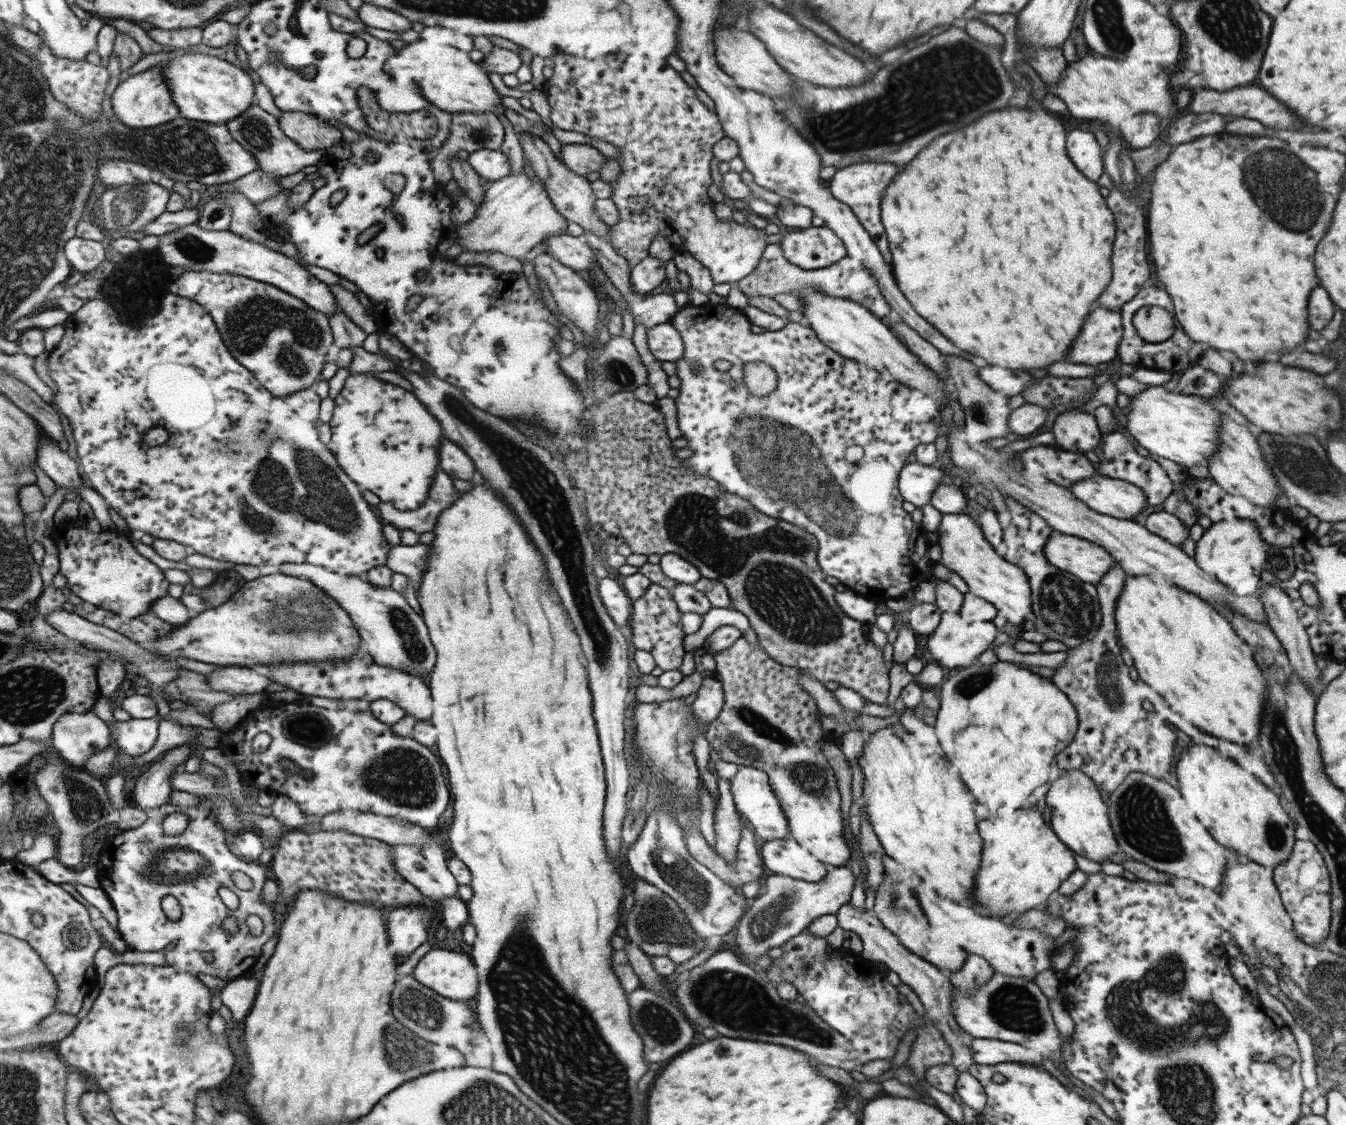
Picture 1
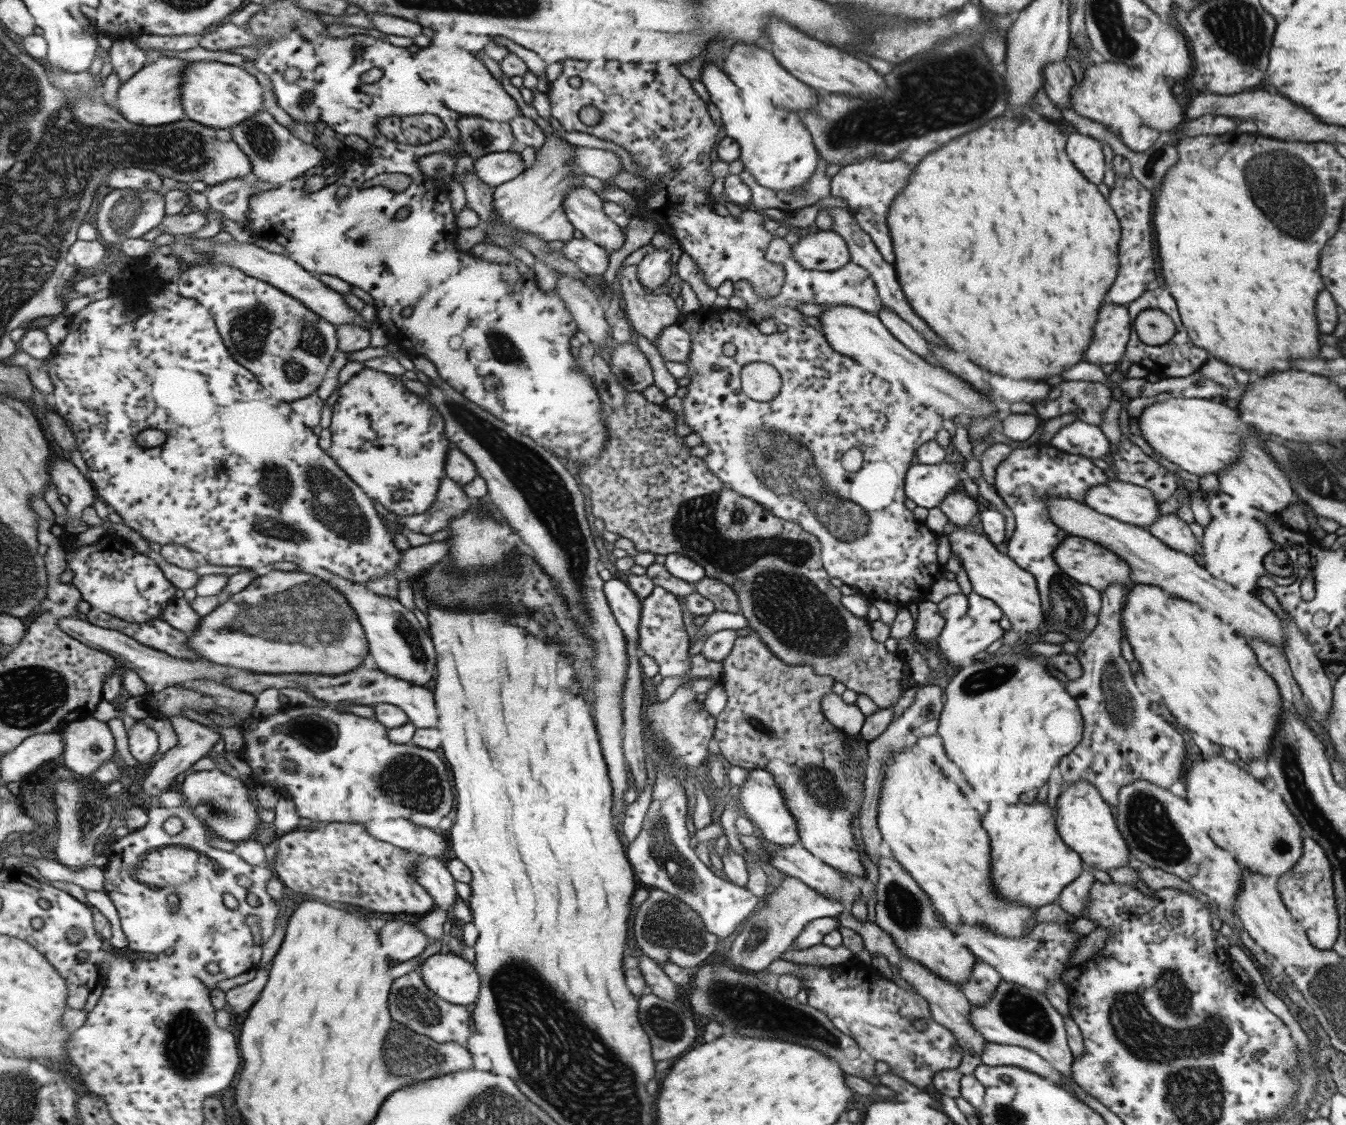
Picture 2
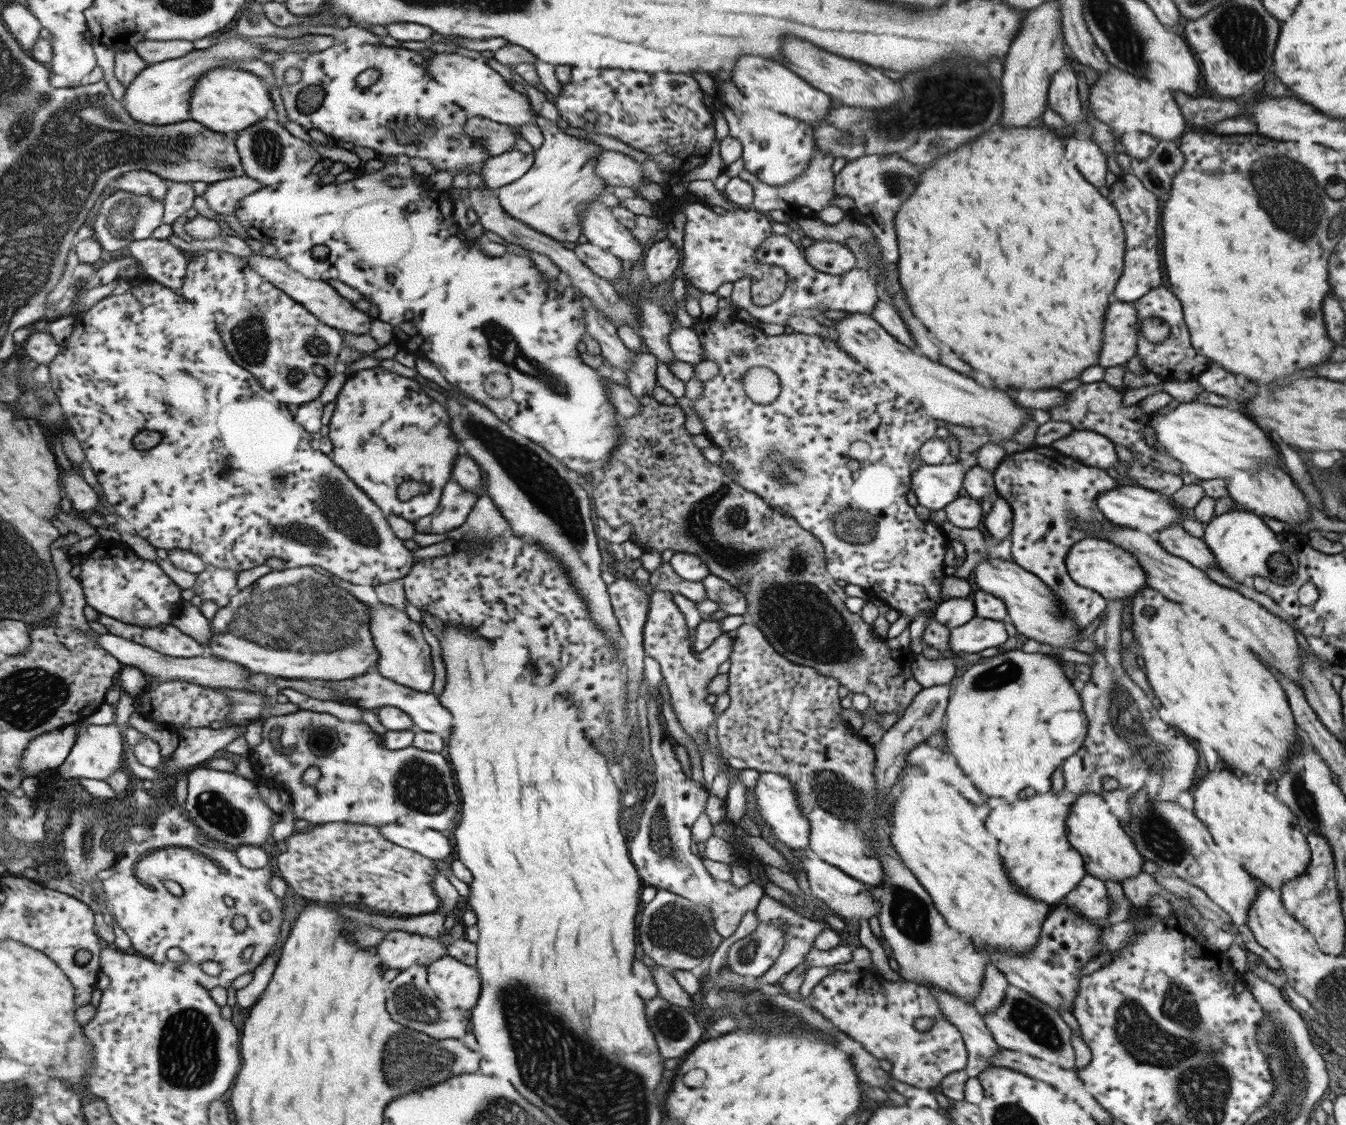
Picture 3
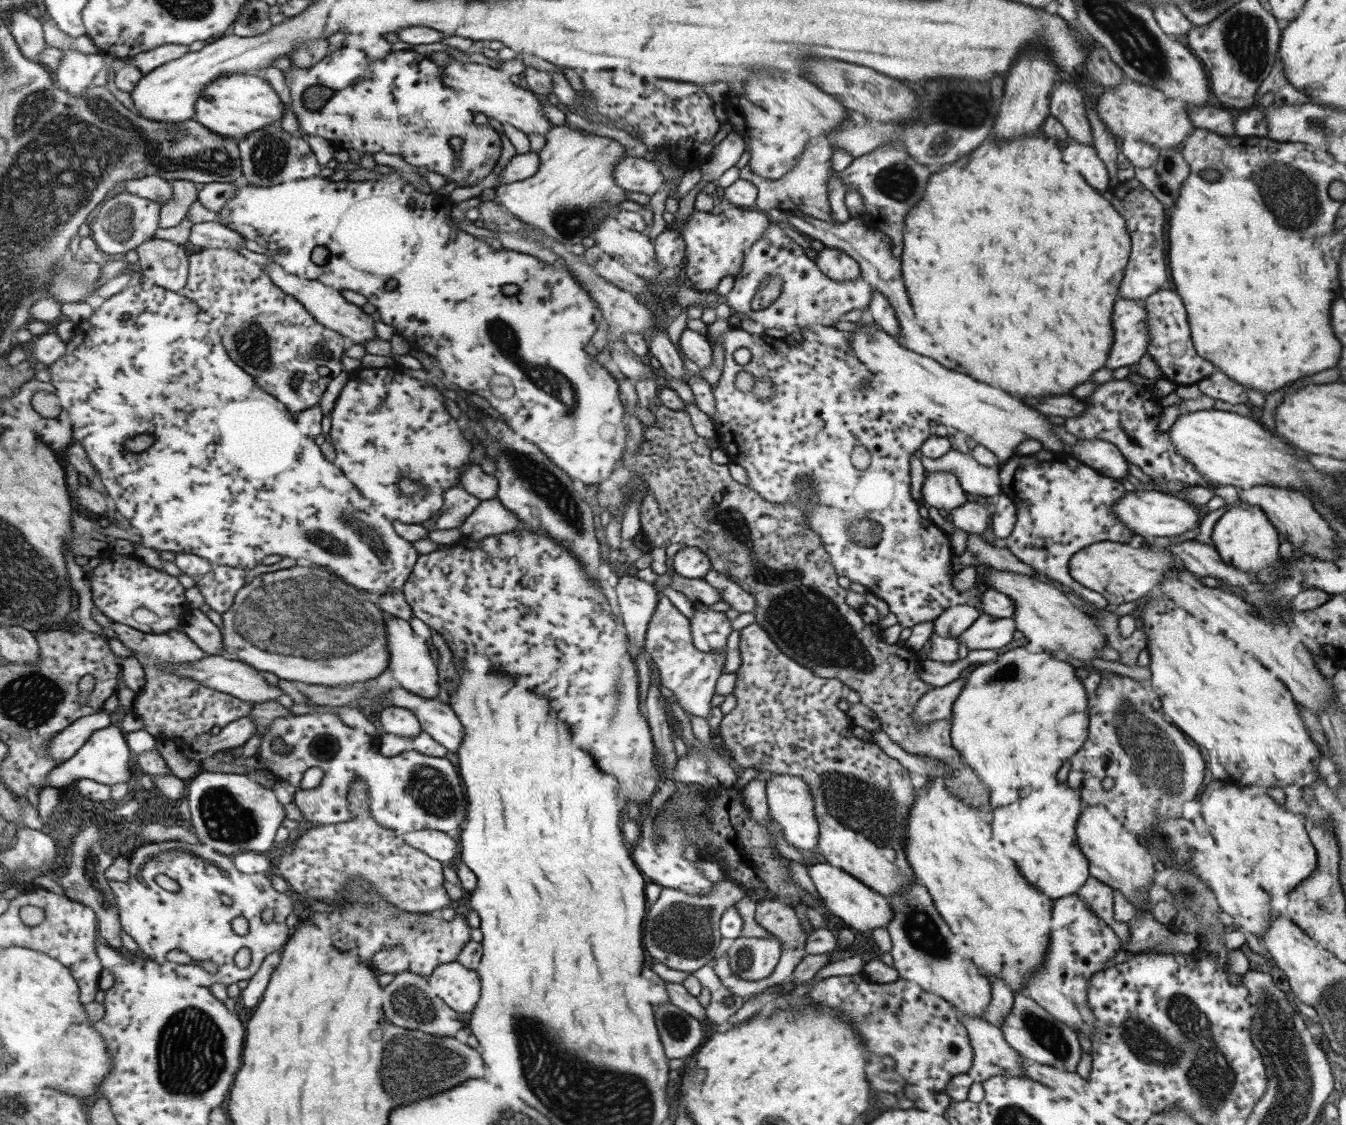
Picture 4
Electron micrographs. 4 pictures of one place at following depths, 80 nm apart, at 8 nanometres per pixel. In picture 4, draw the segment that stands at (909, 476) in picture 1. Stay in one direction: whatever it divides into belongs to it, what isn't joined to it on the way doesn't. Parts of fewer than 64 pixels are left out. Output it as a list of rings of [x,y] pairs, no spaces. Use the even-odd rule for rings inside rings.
[[[945,471],[924,472],[920,504],[949,512],[967,501],[965,495],[967,494],[962,491],[955,474]]]

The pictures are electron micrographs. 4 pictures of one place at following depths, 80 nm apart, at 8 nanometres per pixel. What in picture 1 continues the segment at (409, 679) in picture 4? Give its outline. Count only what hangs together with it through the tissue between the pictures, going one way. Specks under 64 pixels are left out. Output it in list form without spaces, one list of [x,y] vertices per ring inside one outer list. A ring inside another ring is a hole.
[[[286,563],[280,566],[281,573],[312,581],[323,589],[329,597],[339,601],[339,605],[352,617],[353,623],[364,642],[364,649],[380,664],[401,669],[406,673],[427,676],[435,668],[437,652],[429,638],[429,628],[423,622],[423,616],[415,612],[409,602],[397,590],[381,588],[369,584],[364,577],[345,576],[339,572],[331,572],[327,568],[315,564]]]

